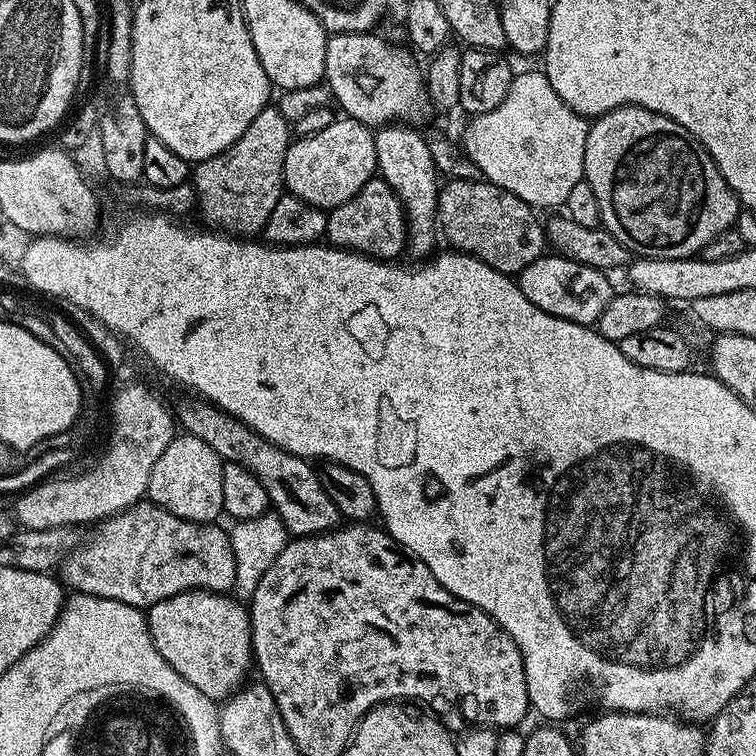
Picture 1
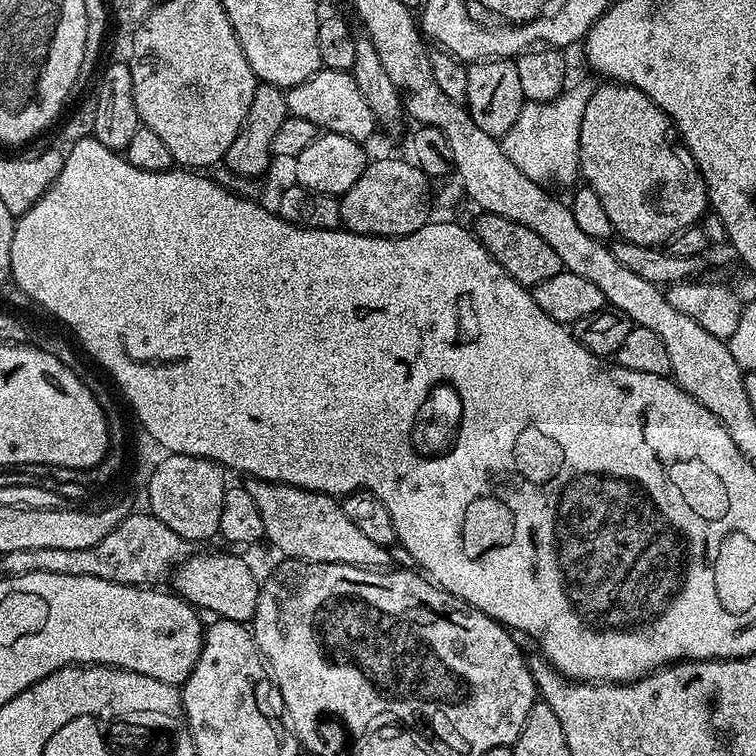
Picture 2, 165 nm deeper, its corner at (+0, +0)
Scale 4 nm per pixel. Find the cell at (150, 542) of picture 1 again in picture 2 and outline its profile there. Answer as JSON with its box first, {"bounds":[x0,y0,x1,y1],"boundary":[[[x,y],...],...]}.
{"bounds":[170,552,261,621],"boundary":[[[200,552],[180,561],[170,576],[175,595],[188,601],[201,613],[213,612],[213,617],[222,620],[251,621],[258,606],[261,581],[256,580],[252,568],[240,556],[228,552]]]}

